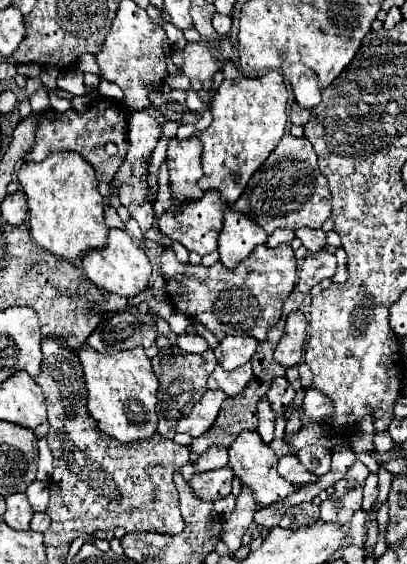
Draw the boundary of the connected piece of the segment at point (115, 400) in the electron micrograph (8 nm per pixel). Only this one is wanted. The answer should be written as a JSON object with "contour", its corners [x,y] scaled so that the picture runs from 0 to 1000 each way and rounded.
{"contour":[[[219,613],[189,624],[209,677],[219,691],[219,734],[238,748],[238,759],[287,784],[332,784],[351,777],[371,777],[386,766],[386,691],[391,674],[371,656],[371,642],[356,631],[356,621],[312,621],[283,631],[253,631]]]}

